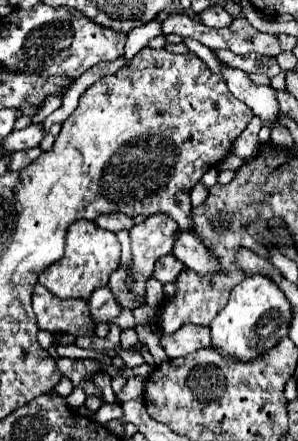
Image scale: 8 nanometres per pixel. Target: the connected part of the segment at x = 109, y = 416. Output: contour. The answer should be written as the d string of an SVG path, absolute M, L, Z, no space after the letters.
M120 402L114 404L103 403L102 406L93 414L93 420L98 424L106 424L106 422L113 419L120 419L122 411L122 404Z

